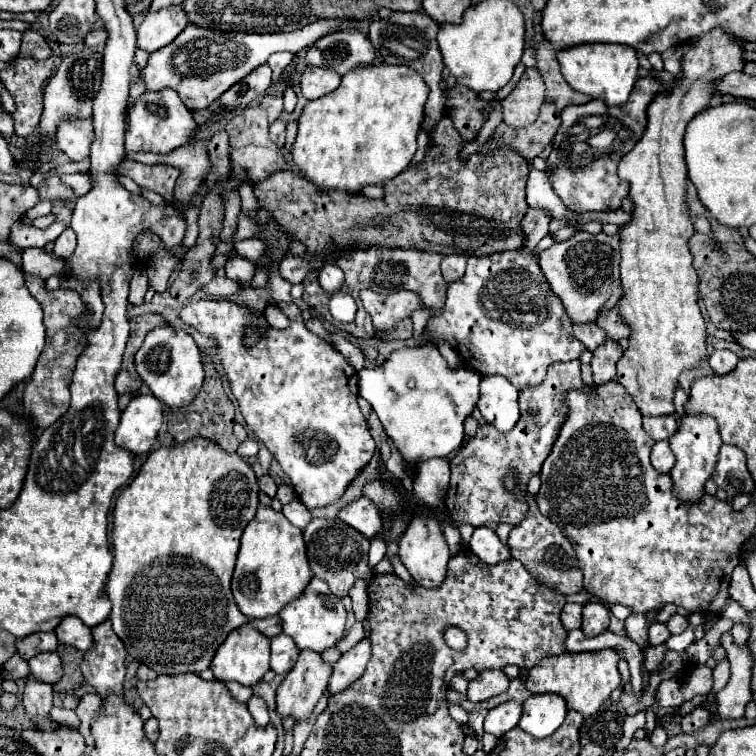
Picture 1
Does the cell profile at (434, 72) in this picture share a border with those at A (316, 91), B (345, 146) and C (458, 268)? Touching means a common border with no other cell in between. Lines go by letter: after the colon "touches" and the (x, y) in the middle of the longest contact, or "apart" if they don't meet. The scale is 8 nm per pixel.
A: apart
B: touches (421, 78)
C: apart

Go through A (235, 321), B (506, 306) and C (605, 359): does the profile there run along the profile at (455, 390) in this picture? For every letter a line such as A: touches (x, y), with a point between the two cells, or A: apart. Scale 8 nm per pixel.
A: touches (357, 383)
B: touches (472, 369)
C: apart

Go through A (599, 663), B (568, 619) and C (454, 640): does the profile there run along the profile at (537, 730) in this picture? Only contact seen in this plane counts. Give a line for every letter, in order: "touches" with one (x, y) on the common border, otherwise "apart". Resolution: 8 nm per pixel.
A: touches (553, 694)
B: apart
C: apart

